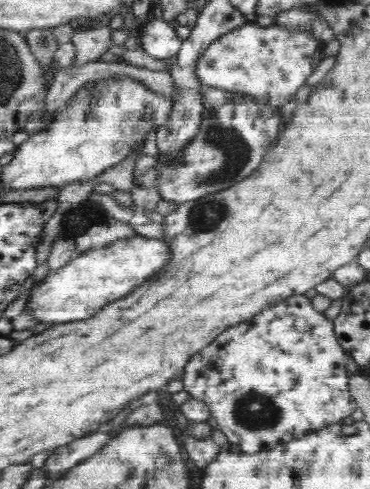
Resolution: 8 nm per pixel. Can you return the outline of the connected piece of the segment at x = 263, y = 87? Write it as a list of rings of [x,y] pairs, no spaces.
[[[252,19],[215,40],[197,64],[201,85],[245,93],[278,106],[295,102],[296,91],[313,71],[318,71],[327,46],[302,28],[262,27]]]

